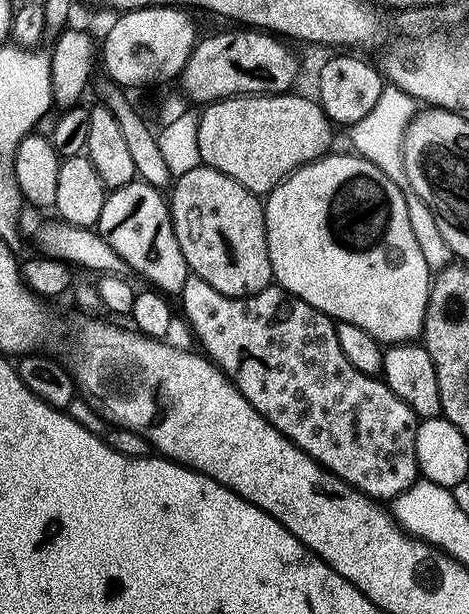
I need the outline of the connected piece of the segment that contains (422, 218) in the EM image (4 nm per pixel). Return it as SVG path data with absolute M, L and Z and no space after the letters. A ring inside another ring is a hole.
M386 87L380 95L380 103L376 103L376 107L372 107L372 111L368 111L368 115L360 119L360 123L349 126L348 133L351 143L354 144L353 152L359 157L368 159L376 167L380 167L380 171L384 171L384 175L388 175L388 179L392 179L392 183L400 187L404 195L404 203L408 203L408 219L412 223L412 235L416 235L416 243L420 243L424 263L428 263L432 271L441 271L451 264L450 248L448 243L444 243L444 235L440 235L440 227L436 227L434 212L426 206L424 199L420 199L420 195L416 195L416 191L412 191L412 183L408 183L408 171L404 171L402 140L415 112L414 98L399 89Z

